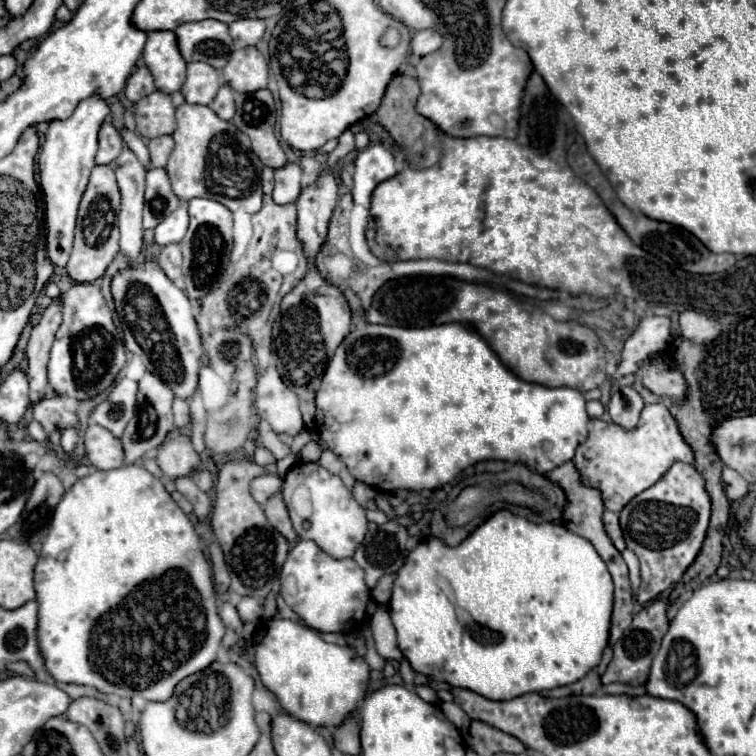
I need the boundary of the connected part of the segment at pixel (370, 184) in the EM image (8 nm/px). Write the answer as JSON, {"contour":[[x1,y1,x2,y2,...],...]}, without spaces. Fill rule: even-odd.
{"contour":[[369,144,357,154,355,176,353,176,353,202,369,208,373,190,377,184,393,178,397,174,395,158,381,144]]}

